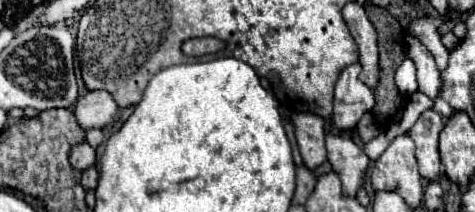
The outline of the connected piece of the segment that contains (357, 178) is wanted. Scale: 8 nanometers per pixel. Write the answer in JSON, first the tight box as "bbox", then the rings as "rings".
{"bbox":[326,123,370,195],"rings":[[[326,123],[326,147],[328,147],[328,161],[332,169],[340,175],[344,195],[356,195],[364,181],[364,171],[370,165],[368,155],[356,147],[350,139],[334,135],[332,123]]]}

